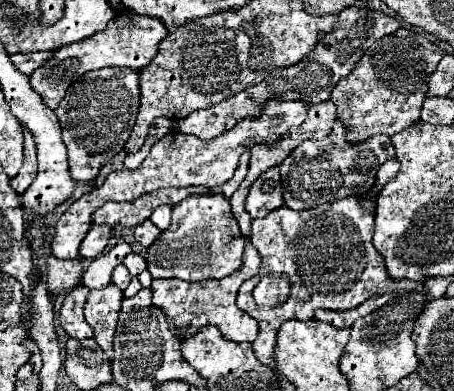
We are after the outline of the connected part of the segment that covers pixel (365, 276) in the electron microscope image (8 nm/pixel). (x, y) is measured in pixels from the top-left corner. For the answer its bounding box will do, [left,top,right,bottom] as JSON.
[237,196,423,370]

